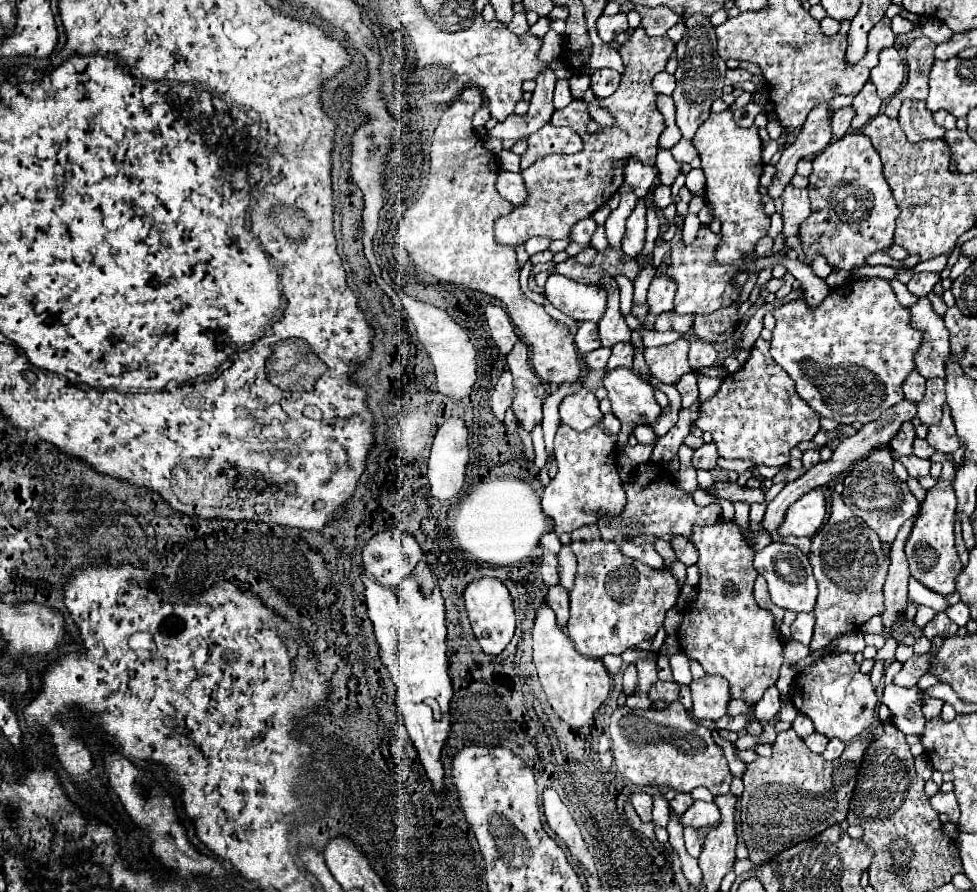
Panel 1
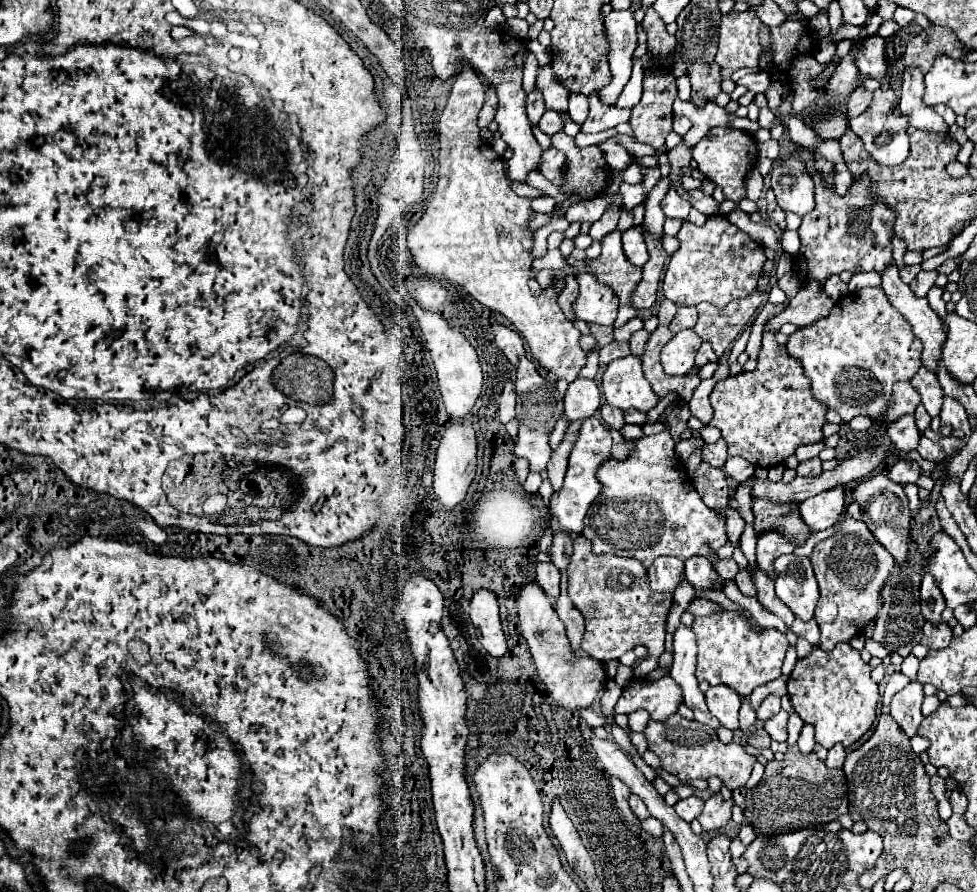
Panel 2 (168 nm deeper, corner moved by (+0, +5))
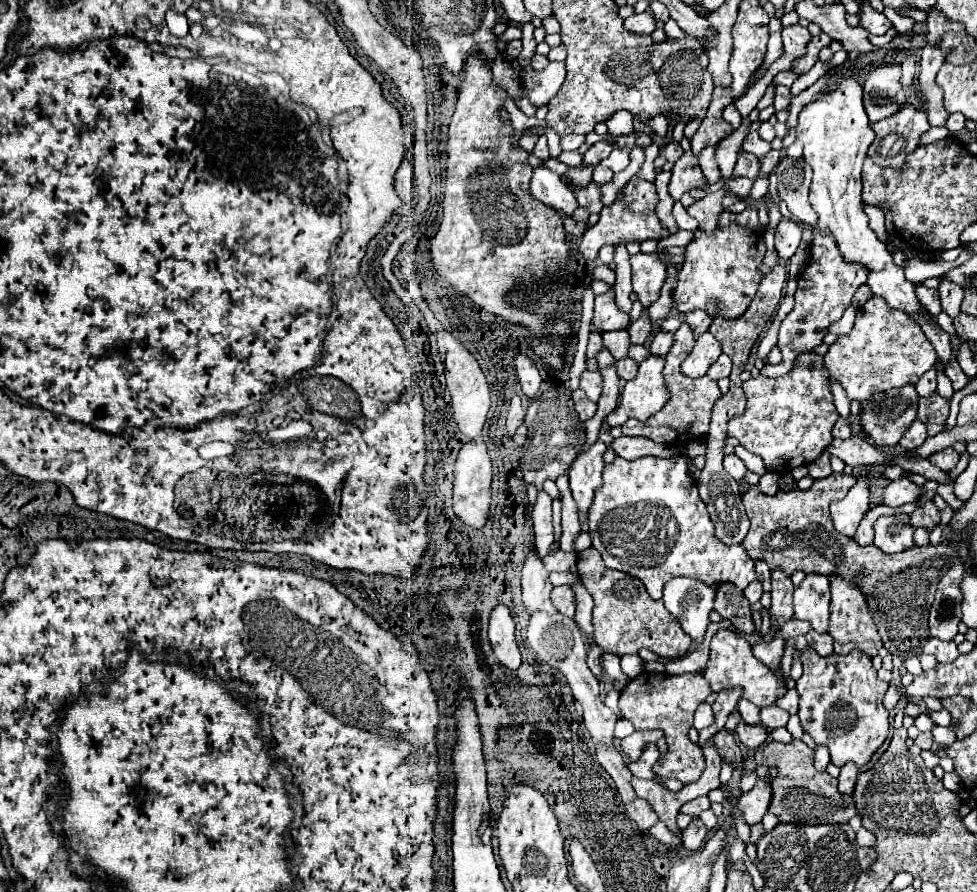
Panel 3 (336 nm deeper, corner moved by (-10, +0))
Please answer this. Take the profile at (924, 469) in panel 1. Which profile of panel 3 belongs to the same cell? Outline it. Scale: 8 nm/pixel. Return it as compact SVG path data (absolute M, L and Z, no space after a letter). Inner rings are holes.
M898 479L898 481L892 481L884 493L882 493L882 505L888 505L888 507L902 507L904 503L914 503L920 495L922 487L914 485L910 479Z

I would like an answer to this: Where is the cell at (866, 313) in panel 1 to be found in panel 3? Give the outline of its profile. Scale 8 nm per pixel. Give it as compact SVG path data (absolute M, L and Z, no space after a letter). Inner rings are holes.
M870 297L866 305L856 311L852 333L838 337L838 341L830 345L828 353L824 355L824 363L830 371L830 377L844 385L850 399L870 399L876 391L888 391L916 381L920 397L936 391L934 347L928 343L928 339L924 339L920 325L916 325L906 313L888 307L880 297Z

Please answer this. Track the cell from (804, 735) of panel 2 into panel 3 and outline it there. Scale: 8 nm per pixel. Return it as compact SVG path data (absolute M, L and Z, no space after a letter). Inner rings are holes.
M816 747L814 767L816 767L818 771L826 771L828 763L830 763L830 753L828 753L828 749L826 749L826 747Z

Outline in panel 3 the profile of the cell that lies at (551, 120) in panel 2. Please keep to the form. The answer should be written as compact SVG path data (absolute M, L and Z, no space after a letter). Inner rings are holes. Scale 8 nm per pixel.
M566 135L564 139L560 139L560 145L564 151L576 151L580 149L580 145L586 141L584 135Z

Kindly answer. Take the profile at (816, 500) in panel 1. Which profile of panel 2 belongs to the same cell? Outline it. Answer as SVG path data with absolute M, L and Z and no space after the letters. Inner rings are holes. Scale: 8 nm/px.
M838 486L834 490L826 490L812 498L806 498L798 504L798 510L810 530L830 528L844 512L844 488Z

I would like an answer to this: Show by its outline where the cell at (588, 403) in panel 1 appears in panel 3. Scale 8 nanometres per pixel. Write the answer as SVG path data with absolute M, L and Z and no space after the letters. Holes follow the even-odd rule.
M580 389L574 391L572 401L574 401L574 409L576 409L576 413L578 413L578 417L580 417L582 421L588 421L588 419L596 413L596 409L598 409L598 405L592 403L592 401L584 395L584 391L580 391Z

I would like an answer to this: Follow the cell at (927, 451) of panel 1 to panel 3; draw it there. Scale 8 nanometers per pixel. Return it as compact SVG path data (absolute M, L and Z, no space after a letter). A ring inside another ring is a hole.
M948 447L948 449L944 449L944 451L932 453L928 459L930 459L930 463L932 463L932 465L940 467L942 471L950 471L950 469L958 463L958 457L960 457L960 455L958 455L952 447Z

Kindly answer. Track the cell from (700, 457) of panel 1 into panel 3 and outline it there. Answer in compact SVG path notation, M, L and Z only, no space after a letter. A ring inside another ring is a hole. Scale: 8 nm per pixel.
M726 455L726 457L724 457L724 469L726 469L738 483L744 479L744 475L746 475L746 471L748 471L738 455Z

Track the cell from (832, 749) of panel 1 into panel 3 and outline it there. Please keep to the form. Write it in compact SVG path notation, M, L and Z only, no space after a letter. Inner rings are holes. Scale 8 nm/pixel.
M846 763L840 771L840 777L838 777L838 791L844 795L852 795L858 773L860 773L860 769L854 763Z

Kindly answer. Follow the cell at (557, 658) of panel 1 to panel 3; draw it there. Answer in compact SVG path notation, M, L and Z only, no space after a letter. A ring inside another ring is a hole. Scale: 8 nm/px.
M530 553L526 557L524 569L522 569L522 601L530 609L530 613L558 611L550 601L552 589L554 589L554 585L548 579L548 571L542 563L542 557L538 557L536 553Z

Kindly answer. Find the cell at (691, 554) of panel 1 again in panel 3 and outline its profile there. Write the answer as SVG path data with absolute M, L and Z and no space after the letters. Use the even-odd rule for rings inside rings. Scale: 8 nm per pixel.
M722 583L716 589L716 599L714 599L714 609L728 619L736 631L742 631L746 635L756 631L756 625L752 621L752 609L750 601L744 597L744 593L732 585L732 583Z

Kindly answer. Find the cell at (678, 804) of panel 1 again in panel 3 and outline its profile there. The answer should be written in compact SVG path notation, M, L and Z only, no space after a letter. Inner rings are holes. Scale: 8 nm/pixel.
M696 819L696 821L682 833L684 849L688 849L688 851L698 851L698 849L702 849L702 845L704 845L704 841L706 841L706 833L708 833L706 825L704 825L700 819Z

